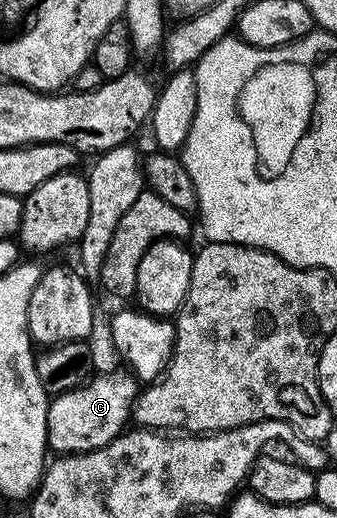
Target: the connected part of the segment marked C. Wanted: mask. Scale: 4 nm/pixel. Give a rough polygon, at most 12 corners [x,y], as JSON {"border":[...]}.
{"border":[[91,375],[50,400],[51,453],[100,450],[131,423],[139,381]]}

